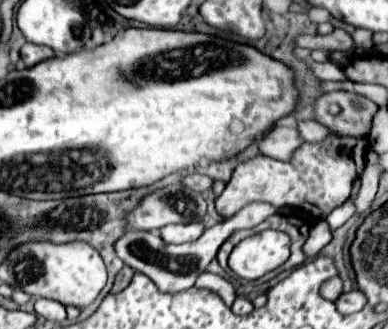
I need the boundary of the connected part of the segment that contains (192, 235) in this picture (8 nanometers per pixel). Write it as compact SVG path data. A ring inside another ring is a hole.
M184 223L184 225L166 225L160 235L166 243L188 243L196 241L204 233L204 223Z

